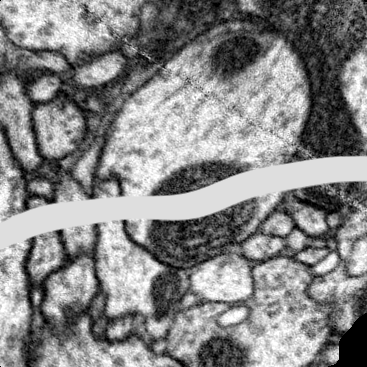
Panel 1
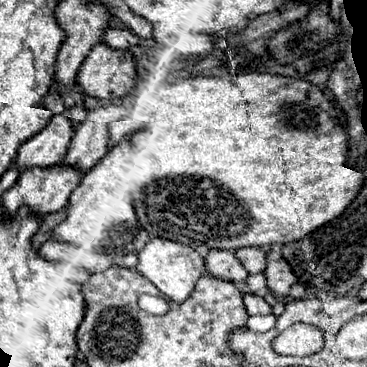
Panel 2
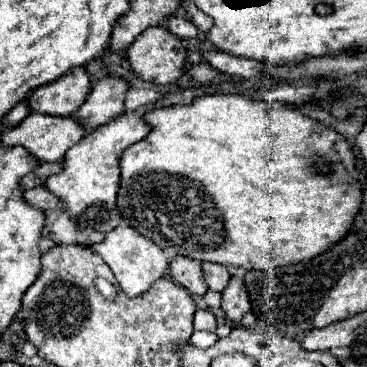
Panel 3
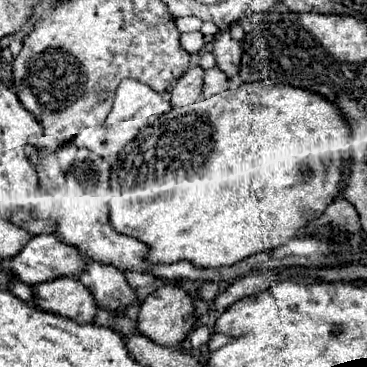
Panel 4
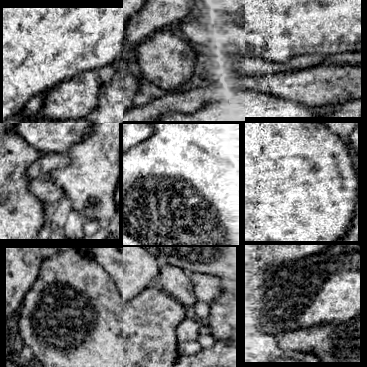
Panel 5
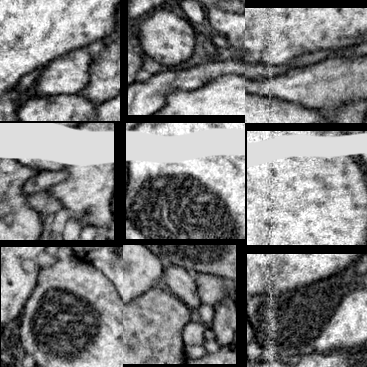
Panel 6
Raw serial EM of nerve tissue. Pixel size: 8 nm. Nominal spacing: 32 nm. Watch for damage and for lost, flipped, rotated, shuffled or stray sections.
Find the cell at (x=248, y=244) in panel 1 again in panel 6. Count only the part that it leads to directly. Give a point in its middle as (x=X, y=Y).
(x=183, y=284)

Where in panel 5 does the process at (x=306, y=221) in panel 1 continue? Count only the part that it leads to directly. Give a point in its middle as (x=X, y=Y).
(x=224, y=315)

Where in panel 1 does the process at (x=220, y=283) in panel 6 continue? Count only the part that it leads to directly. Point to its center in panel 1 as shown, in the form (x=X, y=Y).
(x=278, y=223)

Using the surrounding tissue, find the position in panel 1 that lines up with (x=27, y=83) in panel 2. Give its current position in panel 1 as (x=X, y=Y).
(x=6, y=187)

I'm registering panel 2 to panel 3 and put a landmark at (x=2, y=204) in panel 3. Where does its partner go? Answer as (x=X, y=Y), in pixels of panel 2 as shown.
(x=23, y=264)

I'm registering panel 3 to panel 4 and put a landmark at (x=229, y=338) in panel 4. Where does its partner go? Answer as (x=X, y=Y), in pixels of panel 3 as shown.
(x=216, y=22)

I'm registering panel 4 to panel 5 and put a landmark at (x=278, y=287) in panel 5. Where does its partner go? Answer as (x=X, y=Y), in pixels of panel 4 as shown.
(x=282, y=53)

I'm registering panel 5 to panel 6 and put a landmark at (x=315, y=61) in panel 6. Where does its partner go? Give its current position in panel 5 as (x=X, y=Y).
(x=314, y=63)

